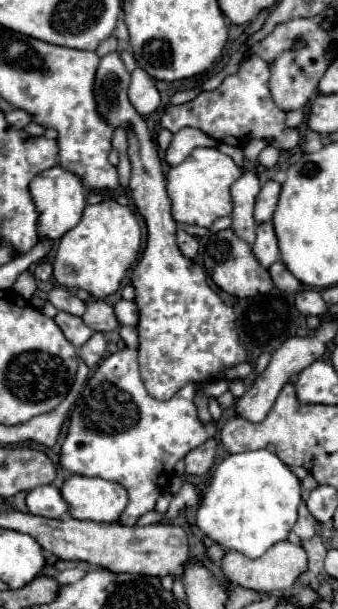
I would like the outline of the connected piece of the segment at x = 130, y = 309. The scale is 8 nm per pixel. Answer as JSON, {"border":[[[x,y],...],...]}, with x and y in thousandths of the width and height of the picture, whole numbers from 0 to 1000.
{"border":[[[358,491],[340,501],[340,517],[346,517],[346,524],[352,524],[358,534],[399,534],[411,527],[405,501],[393,494],[370,494],[370,491]]]}

